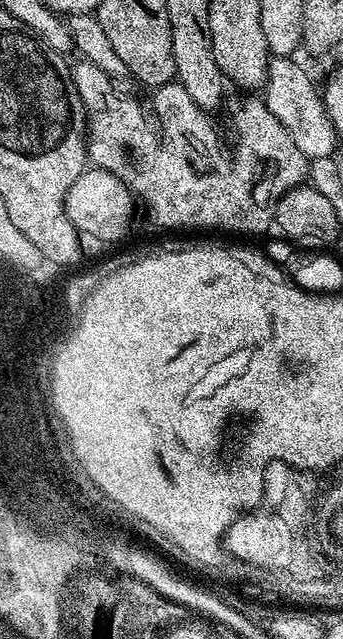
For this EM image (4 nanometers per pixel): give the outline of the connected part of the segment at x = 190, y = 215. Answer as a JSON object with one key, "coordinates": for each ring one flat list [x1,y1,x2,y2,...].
{"coordinates":[[80,61,72,67,72,80,82,97,86,116,86,159,92,167,103,167,114,173,132,190,133,196,144,202,148,215,160,227,209,227,212,231,237,231,240,235,260,235,274,223,276,202,290,189,301,186,309,178,310,161,294,145,294,137,286,133,282,121,265,107,263,98,248,97,240,103,244,111,240,119,230,119,230,127,236,130,236,148,230,153,235,158,232,171,220,167,216,179,184,179,184,159,180,159,180,147,184,139,172,139,172,147,162,145,155,130,144,127,144,115,132,99,123,99,111,79,90,62]]}

